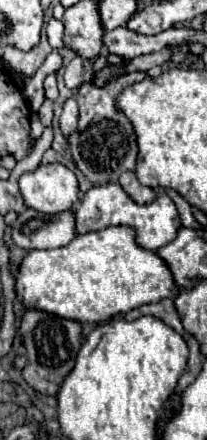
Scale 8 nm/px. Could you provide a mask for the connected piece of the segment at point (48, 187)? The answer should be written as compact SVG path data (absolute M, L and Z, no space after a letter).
M46 164L20 178L20 194L28 208L60 214L78 204L78 180L64 164Z

